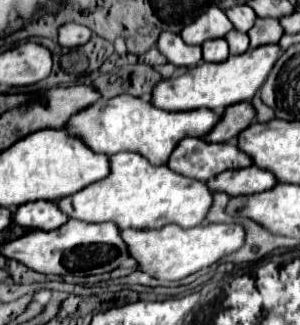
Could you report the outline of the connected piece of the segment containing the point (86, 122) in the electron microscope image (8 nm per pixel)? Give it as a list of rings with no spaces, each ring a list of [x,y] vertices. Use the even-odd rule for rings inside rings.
[[[119,94],[115,98],[109,98],[103,102],[99,108],[99,100],[81,110],[79,114],[73,114],[73,118],[67,120],[63,126],[67,134],[77,136],[85,146],[89,146],[97,154],[117,154],[117,152],[135,152],[147,158],[151,164],[161,166],[167,164],[169,154],[173,152],[173,146],[185,136],[201,136],[207,134],[215,124],[221,114],[213,110],[189,110],[189,112],[167,112],[159,110],[153,104],[129,96],[129,94]]]

